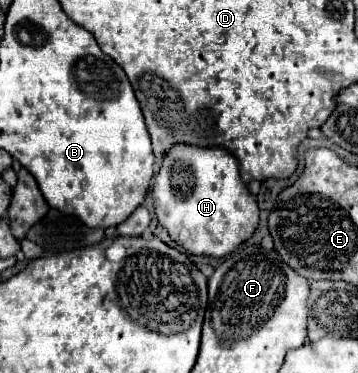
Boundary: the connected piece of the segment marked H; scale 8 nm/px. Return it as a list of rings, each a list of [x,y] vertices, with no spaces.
[[[173,147],[153,185],[155,215],[171,239],[191,255],[225,257],[257,229],[259,207],[239,177],[239,163],[223,149]]]

